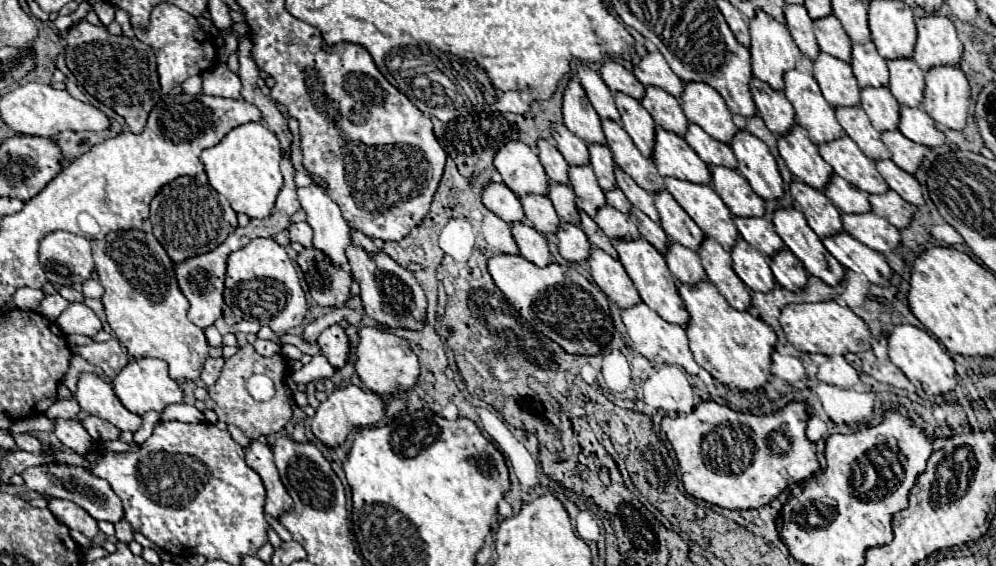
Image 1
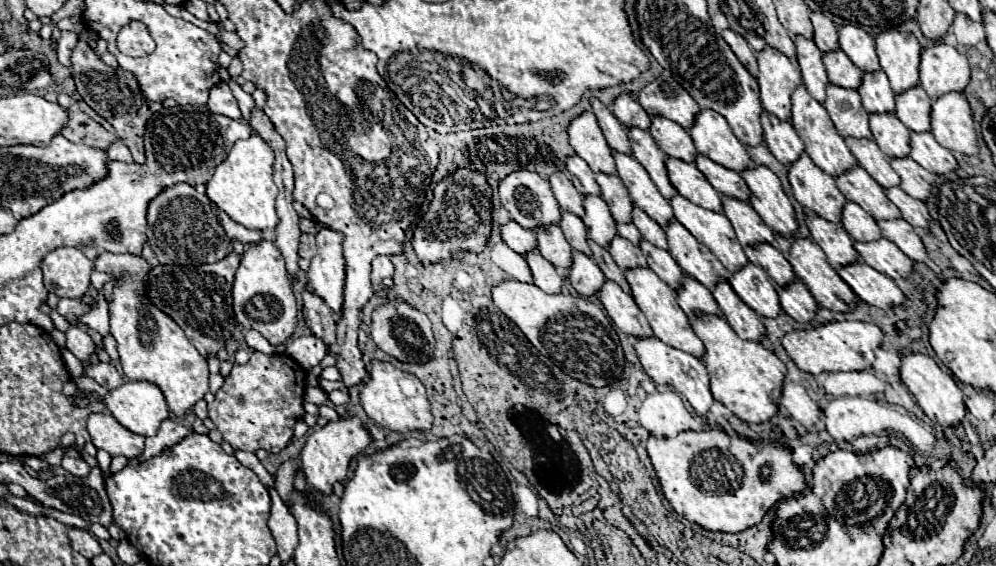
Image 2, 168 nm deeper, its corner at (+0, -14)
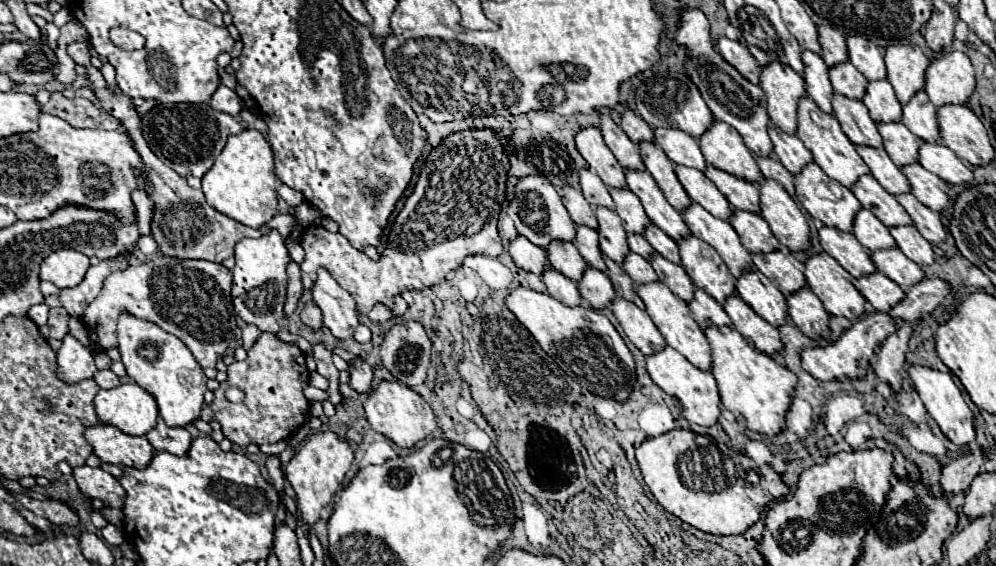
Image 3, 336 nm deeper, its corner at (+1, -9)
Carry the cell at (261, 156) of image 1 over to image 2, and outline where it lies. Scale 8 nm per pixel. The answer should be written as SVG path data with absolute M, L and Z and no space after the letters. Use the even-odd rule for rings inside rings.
M252 135L250 139L244 141L236 141L234 147L230 149L228 157L216 167L212 179L206 183L206 195L236 223L244 225L246 229L274 229L278 223L278 215L276 215L276 185L272 181L272 165L274 165L274 153L270 149L270 145L260 137L260 135Z

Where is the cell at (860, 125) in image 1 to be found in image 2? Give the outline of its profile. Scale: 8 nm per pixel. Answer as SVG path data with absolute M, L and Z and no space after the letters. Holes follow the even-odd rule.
M848 137L846 145L852 151L852 155L858 159L860 167L864 167L878 185L882 185L884 189L900 185L900 177L890 167L890 159L880 151L880 147L872 139Z

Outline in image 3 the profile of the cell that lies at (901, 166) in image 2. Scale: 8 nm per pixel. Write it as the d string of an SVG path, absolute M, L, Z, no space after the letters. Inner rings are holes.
M907 164L901 166L901 172L907 176L909 184L911 184L911 194L925 204L927 208L941 212L943 208L947 208L949 204L949 196L943 190L943 180L939 176L935 176L933 172L925 170L921 164Z

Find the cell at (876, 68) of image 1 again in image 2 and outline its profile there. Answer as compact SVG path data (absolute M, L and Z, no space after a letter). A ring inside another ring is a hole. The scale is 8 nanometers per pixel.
M884 71L864 73L858 93L868 113L894 113L894 91Z

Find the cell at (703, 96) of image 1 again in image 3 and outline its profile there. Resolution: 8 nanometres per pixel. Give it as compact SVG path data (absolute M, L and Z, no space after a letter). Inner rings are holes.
M713 120L713 124L699 138L701 152L707 164L721 168L729 174L737 174L749 182L759 182L763 178L753 154L743 144L737 130L721 120Z

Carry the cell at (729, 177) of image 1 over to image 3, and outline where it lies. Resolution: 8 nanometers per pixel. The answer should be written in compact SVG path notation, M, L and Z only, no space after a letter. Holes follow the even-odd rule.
M733 210L733 216L729 222L739 234L741 244L749 252L773 252L783 248L783 244L771 234L771 228L761 218L761 214L747 212L747 210Z

